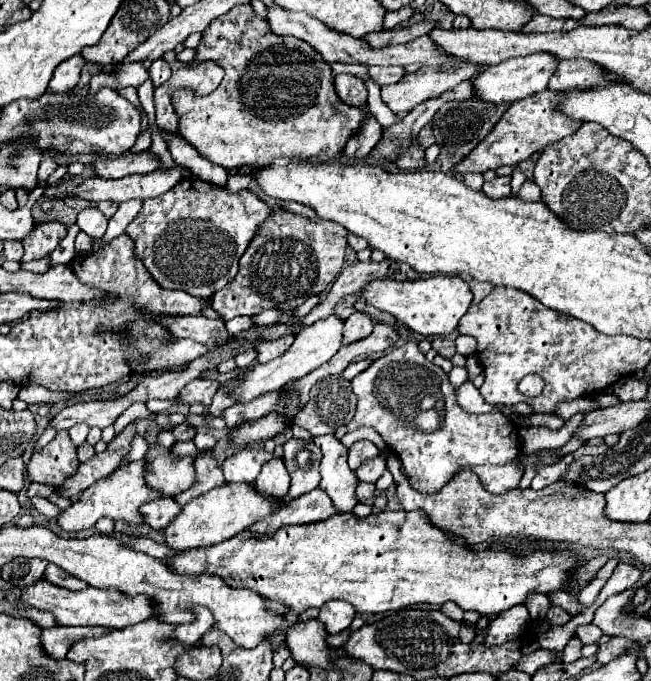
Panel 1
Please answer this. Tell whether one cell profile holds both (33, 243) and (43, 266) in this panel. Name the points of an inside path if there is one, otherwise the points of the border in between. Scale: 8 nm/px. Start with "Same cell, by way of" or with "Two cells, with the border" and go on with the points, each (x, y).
Two cells, with the border (21, 262), (26, 263), (35, 260), (40, 260), (43, 258), (48, 258)

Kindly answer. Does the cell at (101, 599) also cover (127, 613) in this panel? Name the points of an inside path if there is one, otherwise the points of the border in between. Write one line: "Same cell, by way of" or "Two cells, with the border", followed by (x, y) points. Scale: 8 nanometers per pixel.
Same cell, by way of (122, 609)

